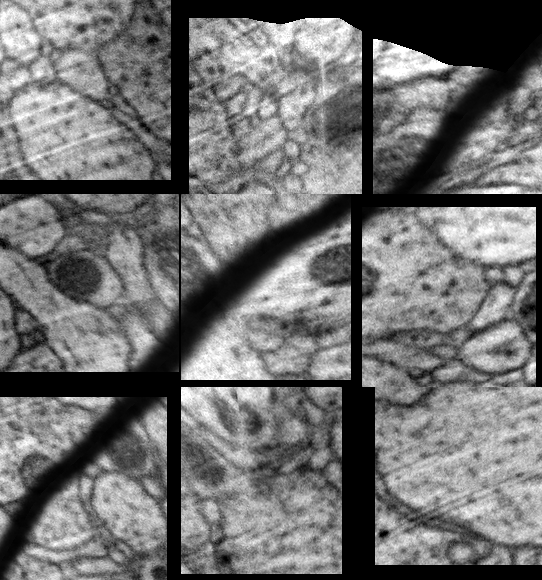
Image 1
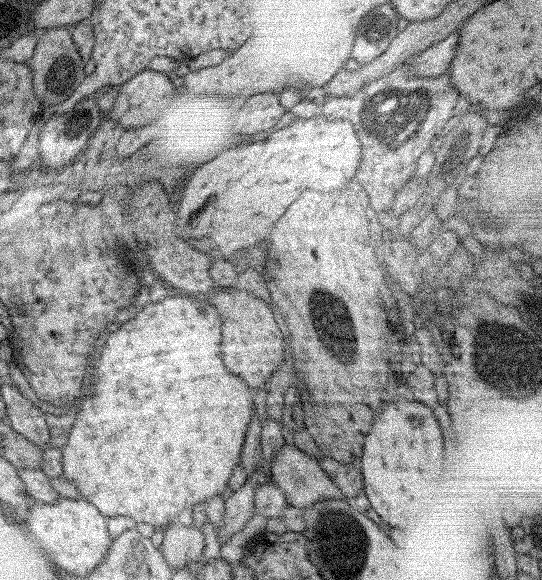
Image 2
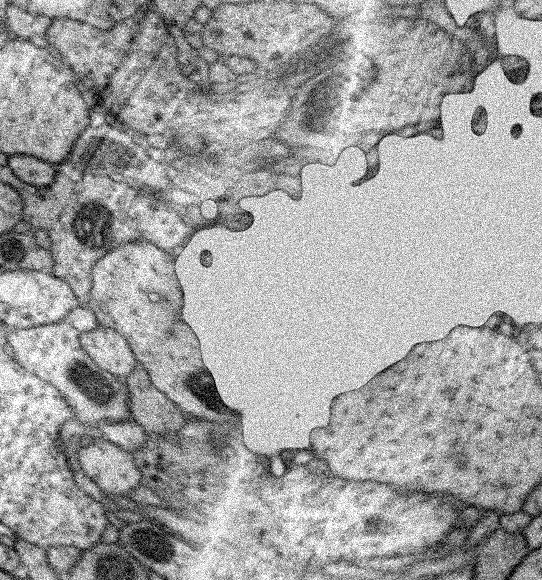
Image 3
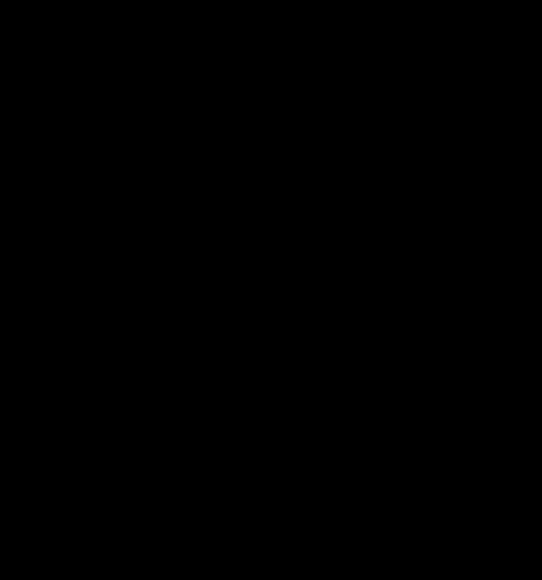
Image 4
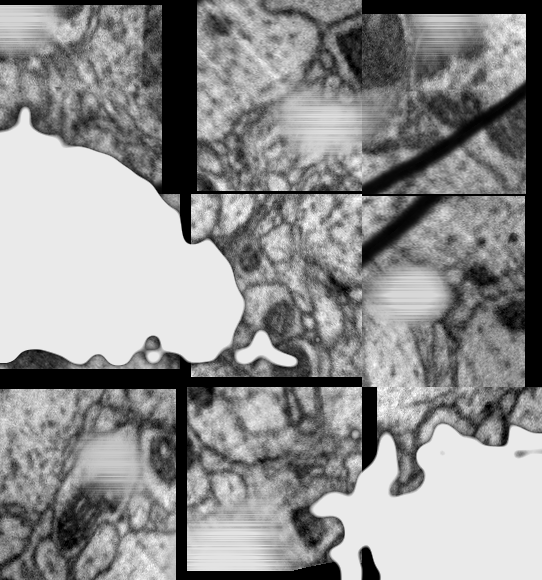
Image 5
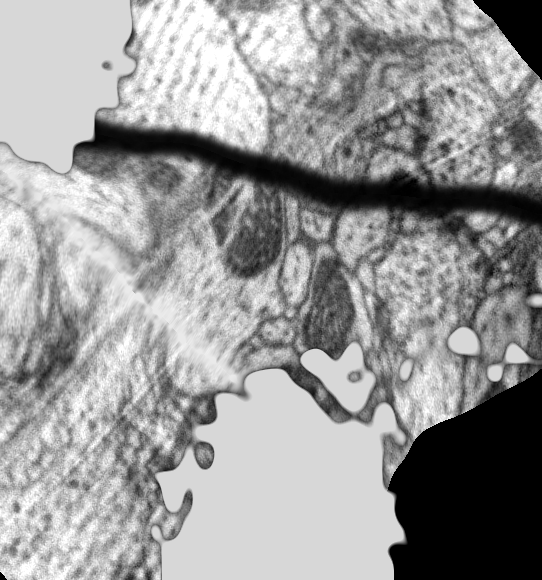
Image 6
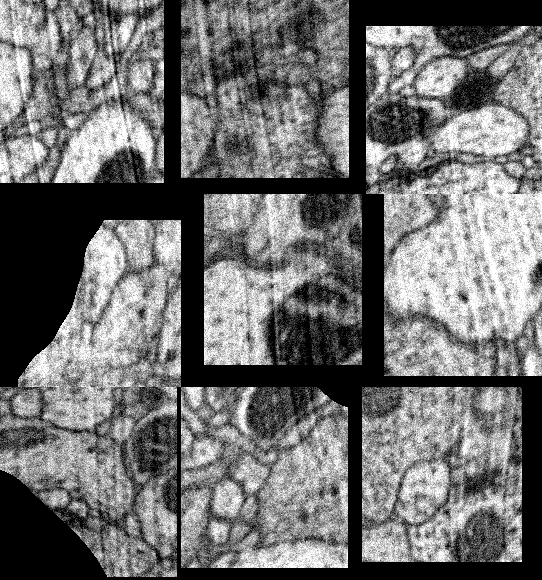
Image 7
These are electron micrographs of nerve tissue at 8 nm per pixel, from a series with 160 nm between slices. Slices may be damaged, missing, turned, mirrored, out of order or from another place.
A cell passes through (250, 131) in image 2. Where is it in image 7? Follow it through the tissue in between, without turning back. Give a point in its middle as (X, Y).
(439, 79)

